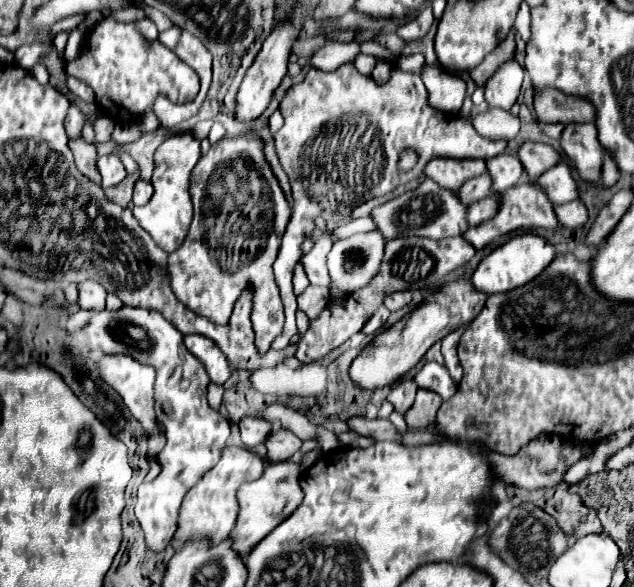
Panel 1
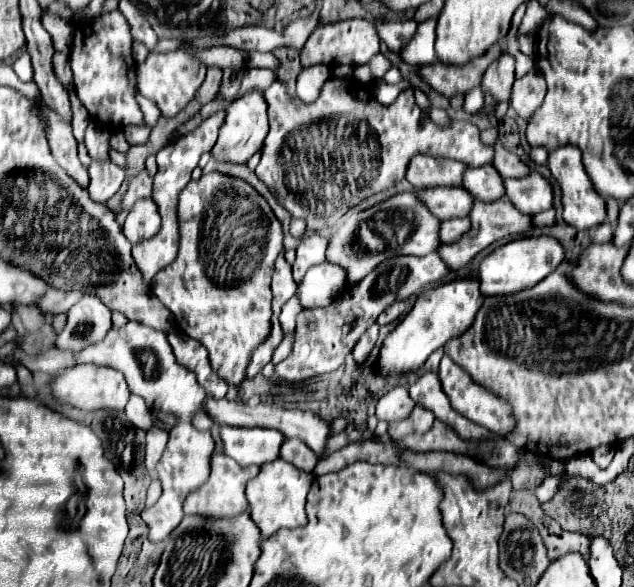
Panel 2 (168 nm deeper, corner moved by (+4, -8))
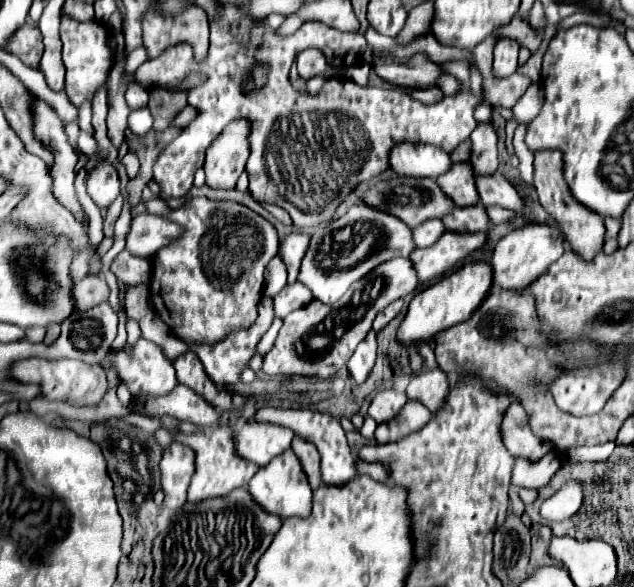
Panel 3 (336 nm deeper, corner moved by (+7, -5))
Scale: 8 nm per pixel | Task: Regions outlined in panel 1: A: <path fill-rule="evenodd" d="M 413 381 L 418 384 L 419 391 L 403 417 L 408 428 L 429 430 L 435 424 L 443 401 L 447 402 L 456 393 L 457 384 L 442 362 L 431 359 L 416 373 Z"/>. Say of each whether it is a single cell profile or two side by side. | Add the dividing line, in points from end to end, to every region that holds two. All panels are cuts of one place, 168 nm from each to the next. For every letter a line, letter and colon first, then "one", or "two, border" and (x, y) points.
A: two, border (419, 389), (433, 390), (443, 400)

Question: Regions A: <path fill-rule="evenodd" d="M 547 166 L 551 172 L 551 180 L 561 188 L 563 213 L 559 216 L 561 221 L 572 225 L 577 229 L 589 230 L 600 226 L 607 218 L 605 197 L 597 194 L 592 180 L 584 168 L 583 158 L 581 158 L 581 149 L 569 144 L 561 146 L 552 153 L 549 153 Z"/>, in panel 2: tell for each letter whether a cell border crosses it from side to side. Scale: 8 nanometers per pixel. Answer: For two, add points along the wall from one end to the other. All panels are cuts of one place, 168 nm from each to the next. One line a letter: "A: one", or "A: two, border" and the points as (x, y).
A: one

